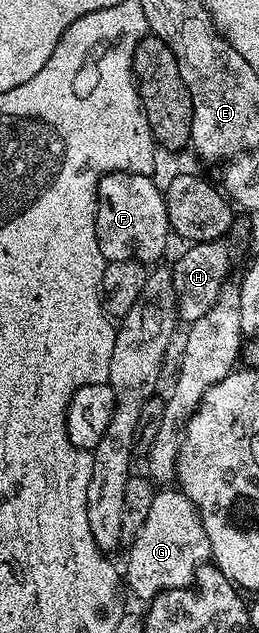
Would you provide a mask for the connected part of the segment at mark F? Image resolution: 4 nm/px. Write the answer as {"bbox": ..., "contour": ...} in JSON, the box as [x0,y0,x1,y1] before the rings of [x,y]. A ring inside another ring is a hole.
{"bbox":[96,170,170,264],"contour":[[[123,170],[113,174],[104,174],[96,189],[96,235],[98,236],[98,248],[102,252],[105,263],[121,262],[135,258],[137,262],[145,264],[159,263],[164,249],[170,239],[170,227],[168,225],[168,213],[164,203],[164,191],[158,185],[152,183],[153,179],[146,174],[131,174]]]}

